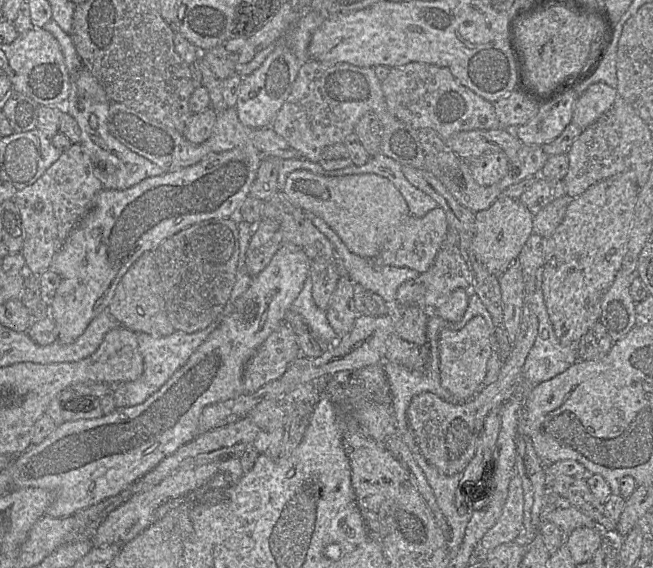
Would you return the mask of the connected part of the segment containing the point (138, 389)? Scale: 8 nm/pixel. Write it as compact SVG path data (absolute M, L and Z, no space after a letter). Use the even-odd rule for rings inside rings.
M239 254L236 271L236 282L230 298L223 310L204 329L193 333L184 331L173 332L165 337L154 337L145 332L137 333L139 349L143 357L144 369L142 375L134 381L126 382L128 406L137 405L144 402L149 396L155 393L167 380L188 360L203 341L214 331L218 325L232 312L234 302L242 296L250 287L253 277L246 267L246 254Z

